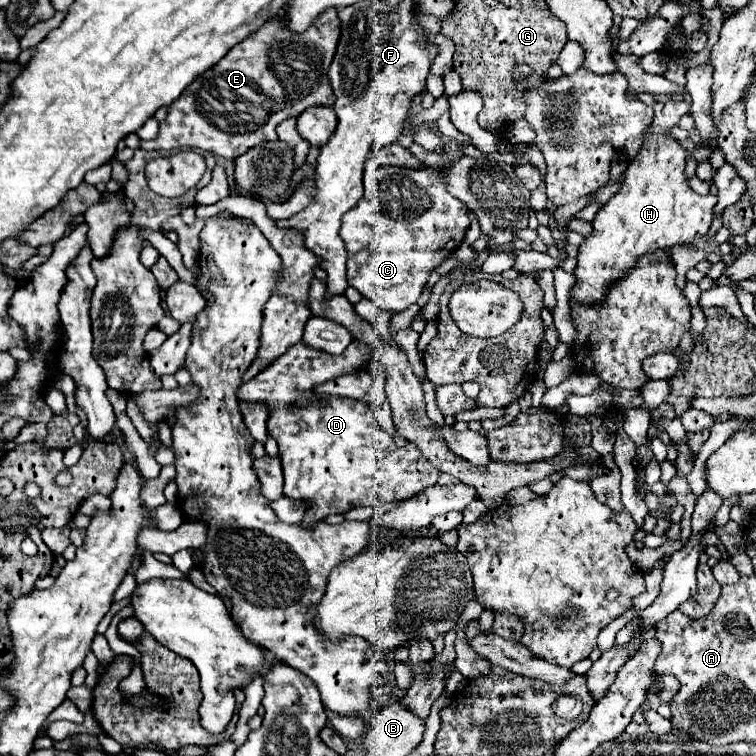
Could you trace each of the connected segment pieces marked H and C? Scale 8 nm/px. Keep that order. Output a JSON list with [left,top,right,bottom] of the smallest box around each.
[[571,133,717,301],[339,167,469,311]]

